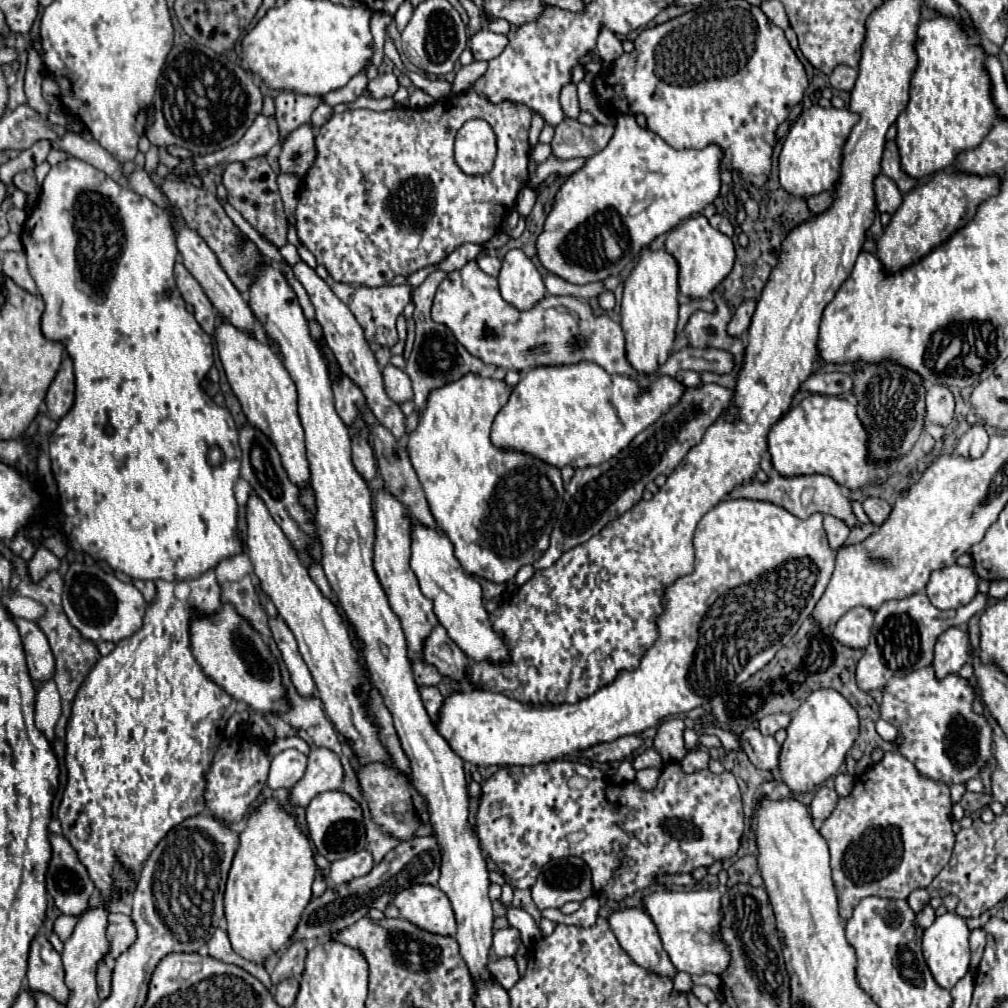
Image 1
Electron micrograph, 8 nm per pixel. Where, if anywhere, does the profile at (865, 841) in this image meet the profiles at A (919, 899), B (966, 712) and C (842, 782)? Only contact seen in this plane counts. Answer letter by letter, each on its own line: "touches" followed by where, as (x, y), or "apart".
A: touches (915, 889)
B: touches (919, 771)
C: touches (850, 790)

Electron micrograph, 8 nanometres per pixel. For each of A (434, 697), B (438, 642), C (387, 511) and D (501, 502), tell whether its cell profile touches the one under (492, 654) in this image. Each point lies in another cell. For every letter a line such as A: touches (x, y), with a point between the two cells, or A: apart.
A: apart
B: touches (452, 639)
C: touches (416, 576)
D: touches (454, 553)

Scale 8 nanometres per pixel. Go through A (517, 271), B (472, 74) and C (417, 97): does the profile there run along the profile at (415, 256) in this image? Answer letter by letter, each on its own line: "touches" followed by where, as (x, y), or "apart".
A: apart
B: touches (462, 91)
C: touches (421, 108)

